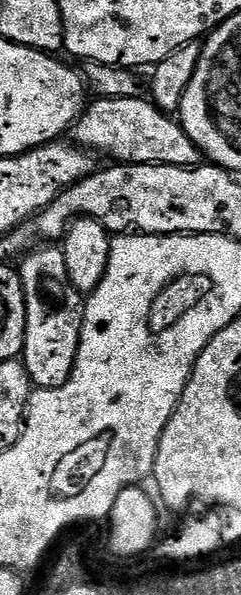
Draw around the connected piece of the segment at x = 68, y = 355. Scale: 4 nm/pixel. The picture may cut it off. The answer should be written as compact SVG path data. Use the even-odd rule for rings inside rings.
M45 247L29 253L19 264L21 286L25 296L27 323L23 364L30 382L38 389L63 387L75 367L81 346L81 320L85 317L83 294L69 281L64 252Z

